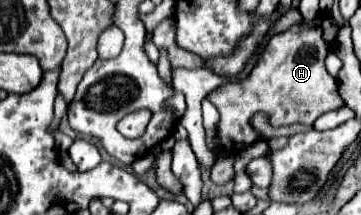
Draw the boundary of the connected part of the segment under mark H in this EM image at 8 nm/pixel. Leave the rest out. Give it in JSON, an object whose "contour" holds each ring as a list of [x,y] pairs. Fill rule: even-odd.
{"contour":[[[327,19],[329,29],[315,27],[315,23],[301,21],[289,31],[271,37],[265,53],[249,79],[241,83],[229,83],[209,93],[209,99],[219,111],[219,123],[215,127],[221,153],[235,155],[237,147],[247,147],[259,141],[259,133],[251,125],[251,117],[259,111],[269,115],[271,127],[283,127],[291,123],[313,125],[315,119],[327,111],[343,105],[337,79],[325,71],[325,57],[331,51],[331,43],[337,37],[337,29]]]}

